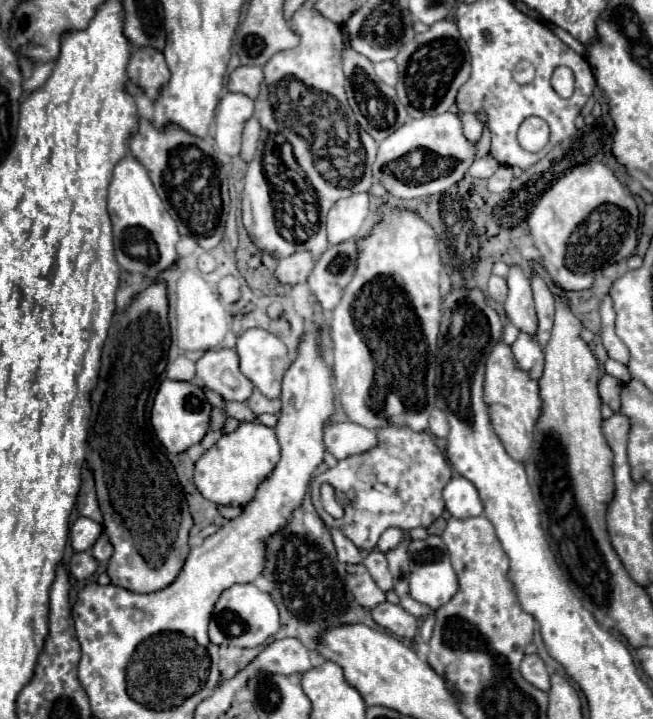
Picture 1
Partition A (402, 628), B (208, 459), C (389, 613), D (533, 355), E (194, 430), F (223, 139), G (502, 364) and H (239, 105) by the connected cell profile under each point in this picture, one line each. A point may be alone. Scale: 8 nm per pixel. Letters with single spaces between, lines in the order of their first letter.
A C
B
D
E
F H
G

